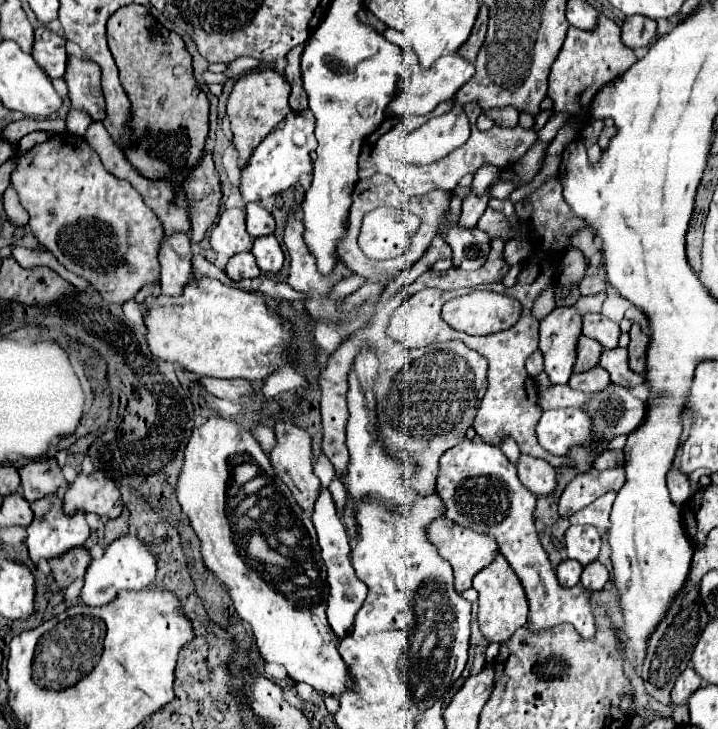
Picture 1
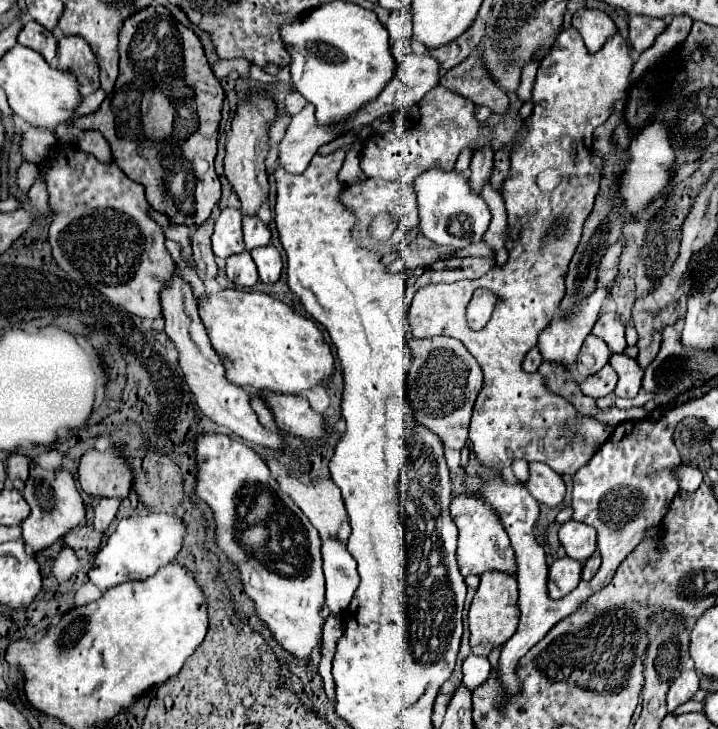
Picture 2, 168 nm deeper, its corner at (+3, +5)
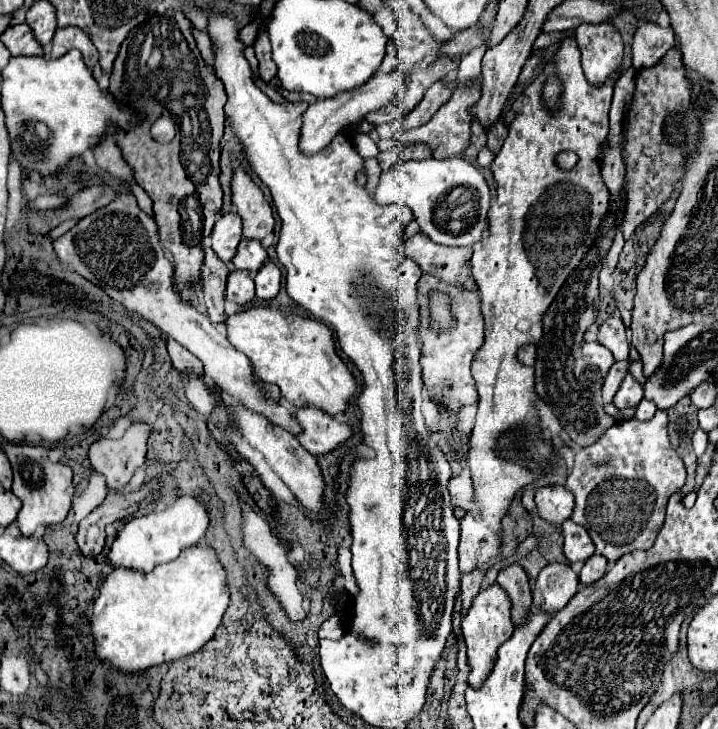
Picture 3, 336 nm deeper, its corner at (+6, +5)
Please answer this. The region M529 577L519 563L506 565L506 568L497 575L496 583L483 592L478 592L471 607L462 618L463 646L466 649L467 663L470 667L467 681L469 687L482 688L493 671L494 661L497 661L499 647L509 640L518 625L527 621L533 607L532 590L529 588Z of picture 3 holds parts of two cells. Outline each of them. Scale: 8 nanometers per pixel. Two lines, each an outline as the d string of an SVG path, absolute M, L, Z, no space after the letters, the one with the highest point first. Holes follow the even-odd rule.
M519 563L506 565L497 575L496 583L505 590L511 601L511 620L514 627L527 621L533 607L529 577Z
M492 583L491 587L477 593L468 612L462 618L461 627L464 637L462 644L465 646L467 663L468 667L470 667L467 681L469 687L480 689L493 671L499 647L509 640L513 631L516 630L511 620L511 601L509 595L500 587L500 584Z

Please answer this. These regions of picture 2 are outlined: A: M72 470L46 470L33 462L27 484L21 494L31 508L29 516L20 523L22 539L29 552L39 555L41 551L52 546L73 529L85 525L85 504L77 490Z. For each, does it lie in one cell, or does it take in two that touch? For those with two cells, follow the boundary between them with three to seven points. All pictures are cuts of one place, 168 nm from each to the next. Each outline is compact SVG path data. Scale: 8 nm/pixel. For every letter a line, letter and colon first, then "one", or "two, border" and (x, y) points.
A: one

